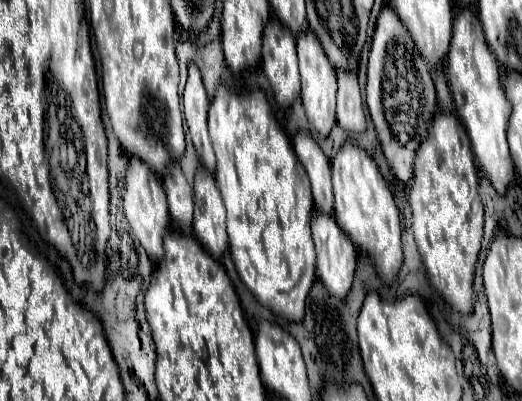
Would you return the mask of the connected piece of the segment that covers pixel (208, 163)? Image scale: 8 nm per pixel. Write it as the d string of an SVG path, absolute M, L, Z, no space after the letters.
M190 63L188 67L188 81L182 93L182 107L184 107L184 117L190 129L190 137L192 143L196 147L196 153L200 157L202 167L208 173L214 173L214 151L212 151L212 143L208 137L208 127L206 127L206 119L208 119L208 105L210 99L206 95L200 71L194 63Z

